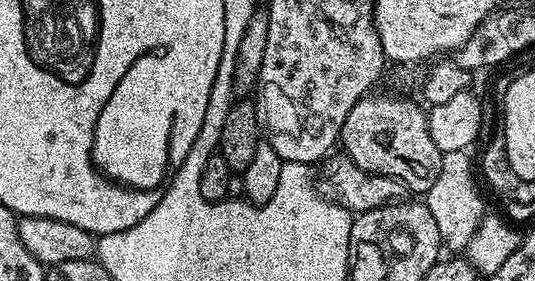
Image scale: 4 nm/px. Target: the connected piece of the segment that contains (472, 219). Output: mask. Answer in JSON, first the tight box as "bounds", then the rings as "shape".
{"bounds":[424,150,488,252],"shape":[[[464,150],[443,154],[440,172],[430,190],[425,191],[424,201],[436,228],[440,228],[443,247],[450,252],[462,252],[470,245],[470,237],[476,232],[488,207],[482,203],[482,194],[478,191],[479,179],[476,177],[476,162]]]}

